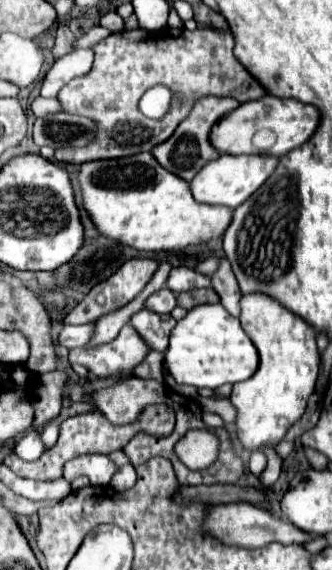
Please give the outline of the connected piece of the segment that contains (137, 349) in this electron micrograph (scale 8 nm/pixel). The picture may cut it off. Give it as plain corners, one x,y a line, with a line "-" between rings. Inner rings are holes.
126,324
108,344
70,350
70,362
86,366
98,378
128,376
144,360
146,352
148,346
142,342
138,332

